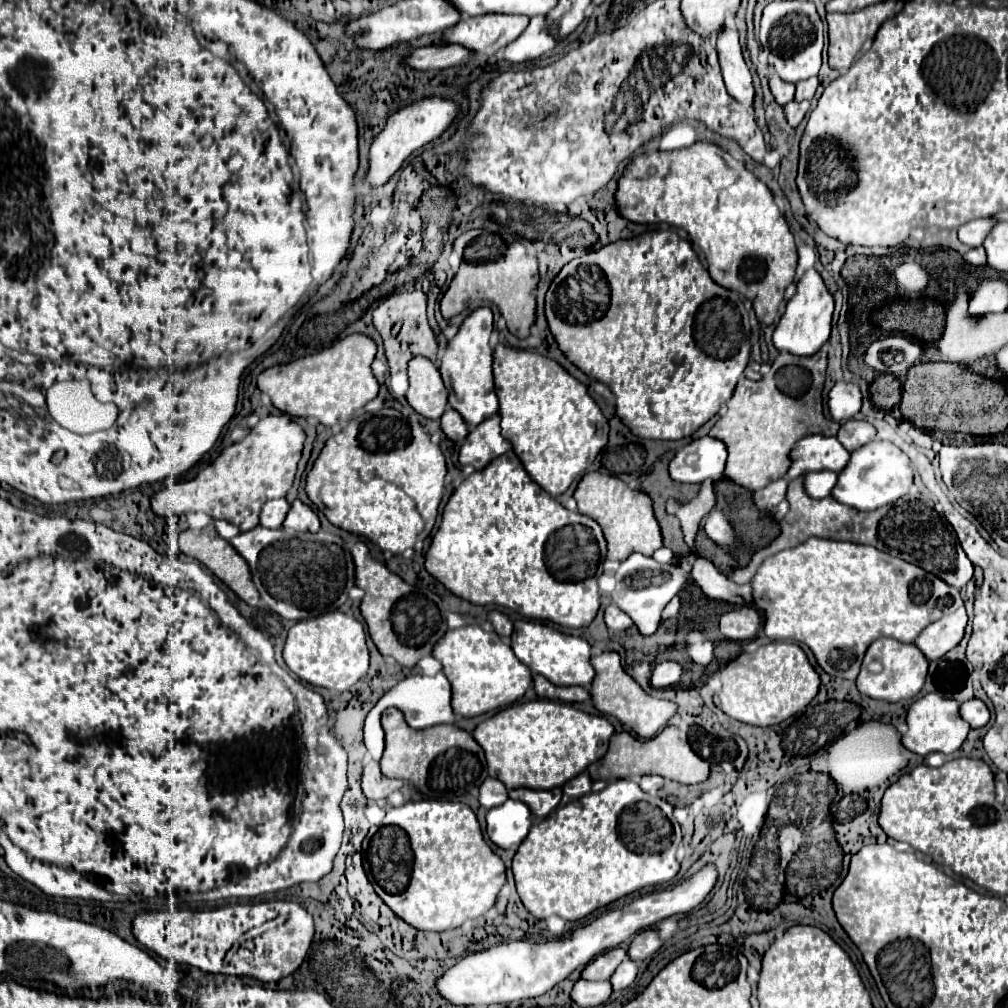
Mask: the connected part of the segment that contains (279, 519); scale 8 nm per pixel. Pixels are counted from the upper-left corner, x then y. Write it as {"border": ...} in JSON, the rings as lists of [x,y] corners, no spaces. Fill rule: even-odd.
{"border":[[[271,499],[263,505],[261,515],[259,515],[259,523],[267,529],[277,529],[283,525],[287,511],[289,511],[289,503],[285,499]]]}

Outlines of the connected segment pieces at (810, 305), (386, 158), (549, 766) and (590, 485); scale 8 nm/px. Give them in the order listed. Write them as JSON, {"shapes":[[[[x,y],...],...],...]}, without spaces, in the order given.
{"shapes":[[[[807,269],[805,275],[797,283],[795,295],[787,301],[787,309],[783,317],[779,319],[775,333],[773,333],[773,345],[779,351],[787,351],[793,355],[813,355],[821,349],[821,345],[831,335],[831,319],[833,319],[833,295],[825,287],[821,275],[817,269]]],[[[423,97],[419,101],[413,101],[411,105],[395,111],[389,119],[383,131],[373,139],[369,149],[369,169],[367,169],[367,183],[371,189],[383,187],[397,171],[403,169],[403,163],[415,155],[419,149],[423,149],[427,143],[439,139],[455,121],[459,113],[459,107],[453,99],[443,97]]],[[[537,699],[537,701],[525,701],[515,703],[511,707],[505,707],[503,711],[495,713],[493,717],[481,721],[473,737],[483,747],[489,775],[499,779],[507,789],[513,787],[529,787],[529,789],[555,789],[585,771],[593,761],[603,757],[609,745],[609,737],[613,733],[611,723],[605,717],[583,713],[567,703],[549,701],[549,699]]],[[[599,471],[585,473],[573,497],[577,501],[579,513],[595,519],[601,525],[605,541],[607,541],[607,559],[623,561],[635,551],[643,555],[653,555],[663,545],[661,529],[653,515],[651,499],[641,491],[629,489],[621,479],[599,473]]]]}

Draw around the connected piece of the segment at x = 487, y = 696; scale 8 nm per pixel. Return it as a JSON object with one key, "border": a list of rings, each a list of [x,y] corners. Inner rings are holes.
{"border":[[[467,625],[461,629],[447,631],[435,645],[433,657],[443,665],[443,673],[449,677],[449,683],[453,687],[453,699],[451,707],[457,715],[463,717],[477,717],[483,713],[489,713],[493,709],[505,707],[515,703],[525,695],[525,691],[531,687],[531,673],[525,665],[519,665],[519,659],[512,649],[507,649],[507,643],[499,639],[495,631],[483,631],[479,625]]]}

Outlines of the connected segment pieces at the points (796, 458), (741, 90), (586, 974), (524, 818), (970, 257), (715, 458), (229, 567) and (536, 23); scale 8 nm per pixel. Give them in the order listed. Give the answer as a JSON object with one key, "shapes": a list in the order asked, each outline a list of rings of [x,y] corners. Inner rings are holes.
{"shapes":[[[[805,435],[797,441],[795,449],[791,449],[791,465],[787,479],[801,477],[803,473],[813,471],[835,471],[841,473],[849,463],[849,451],[837,441],[837,437],[827,435]]],[[[723,29],[723,33],[717,37],[717,49],[719,49],[719,63],[721,63],[727,91],[749,113],[753,113],[755,89],[753,89],[751,71],[749,71],[749,67],[743,59],[743,53],[741,53],[737,31],[735,29]]],[[[623,947],[611,949],[607,953],[601,953],[599,957],[595,957],[583,971],[581,971],[581,979],[587,981],[607,981],[613,971],[617,969],[617,965],[627,957],[627,951]]],[[[507,799],[487,813],[487,835],[501,849],[516,851],[531,829],[531,811],[521,801]]],[[[975,247],[971,249],[969,253],[963,255],[963,259],[975,267],[981,267],[981,265],[987,265],[987,255],[985,255],[985,249],[983,247]]],[[[701,437],[675,453],[669,463],[671,479],[679,483],[703,483],[705,479],[721,479],[725,469],[725,445],[713,437]]],[[[207,525],[205,529],[201,531],[193,531],[193,529],[187,529],[179,535],[179,549],[181,553],[197,559],[199,563],[203,563],[213,575],[217,575],[229,589],[235,591],[235,595],[239,599],[243,599],[247,605],[255,607],[257,601],[259,601],[259,593],[251,581],[251,573],[249,573],[249,567],[247,563],[243,561],[243,557],[239,557],[239,553],[231,547],[231,543],[227,543],[225,539],[219,537],[219,533],[215,531],[213,525]]],[[[543,15],[531,17],[527,29],[503,51],[503,59],[509,63],[525,63],[541,57],[543,53],[555,49],[555,41],[547,37],[547,23]]]]}

